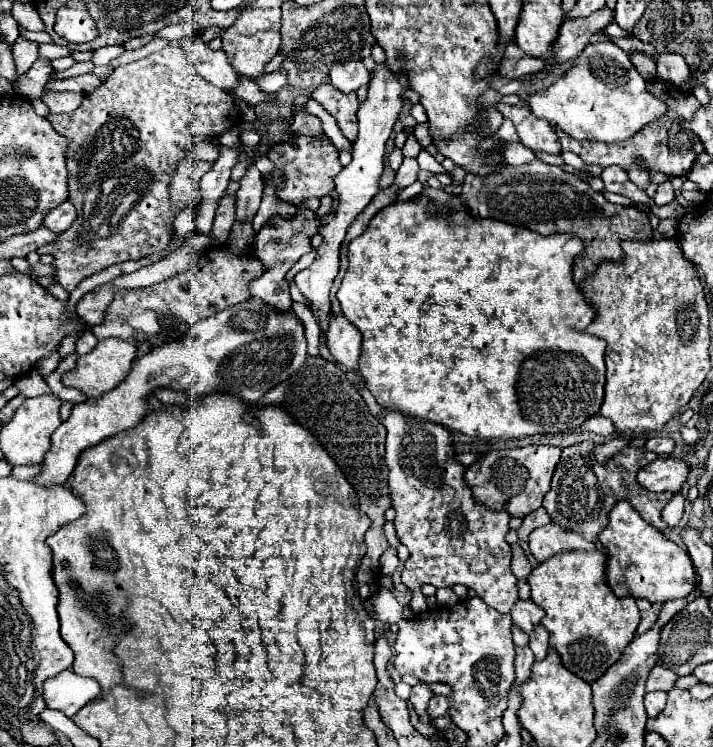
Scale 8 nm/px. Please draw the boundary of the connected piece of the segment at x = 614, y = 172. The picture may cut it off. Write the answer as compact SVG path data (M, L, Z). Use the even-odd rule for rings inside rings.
M608 166L608 168L604 168L604 172L602 172L600 178L604 182L604 190L606 192L622 194L622 196L630 198L636 204L648 206L650 198L646 196L644 190L640 190L636 184L630 182L630 178L628 178L628 174L626 174L624 168L620 168L620 166Z

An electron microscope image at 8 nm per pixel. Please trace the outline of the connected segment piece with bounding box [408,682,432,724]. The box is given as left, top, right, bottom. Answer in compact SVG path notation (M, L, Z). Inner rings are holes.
M416 684L414 688L412 688L412 692L410 692L410 702L414 704L414 708L416 708L416 712L418 712L418 716L420 716L420 722L424 722L424 724L430 724L428 722L428 718L426 718L426 704L428 704L428 700L432 698L432 692L428 690L428 686L426 684Z

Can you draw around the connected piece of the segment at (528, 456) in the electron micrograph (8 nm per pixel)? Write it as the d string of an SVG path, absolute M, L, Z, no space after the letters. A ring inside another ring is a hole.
M526 446L514 450L494 450L486 454L482 460L472 464L464 478L472 488L478 502L482 502L490 510L504 510L510 516L524 518L526 514L538 510L542 506L544 494L550 490L550 478L560 460L558 446Z

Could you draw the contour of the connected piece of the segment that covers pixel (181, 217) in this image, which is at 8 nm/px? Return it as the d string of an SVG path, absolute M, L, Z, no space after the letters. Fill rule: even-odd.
M198 208L193 212L185 209L181 211L173 222L174 234L182 238L188 238L195 230L195 217Z

